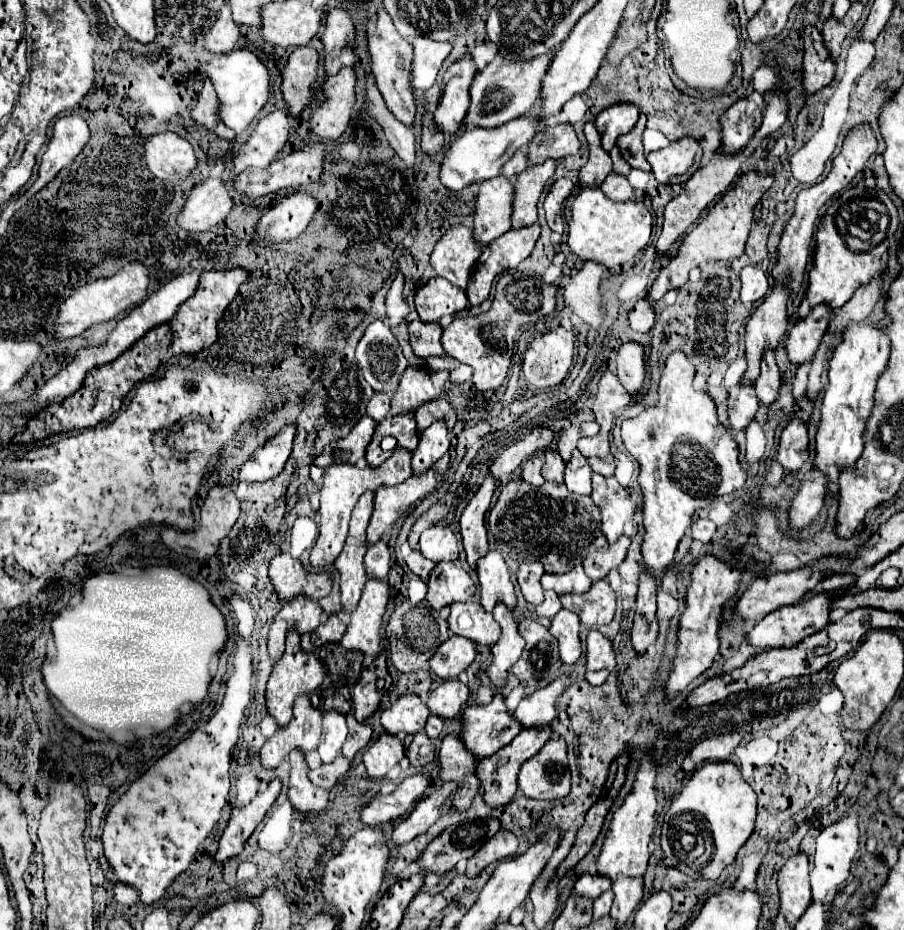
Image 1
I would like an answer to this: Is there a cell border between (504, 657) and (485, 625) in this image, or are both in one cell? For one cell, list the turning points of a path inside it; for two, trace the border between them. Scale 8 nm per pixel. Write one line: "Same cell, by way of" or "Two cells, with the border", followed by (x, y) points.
Two cells, with the border (490, 647), (493, 647), (499, 641), (500, 635), (502, 634), (502, 630), (500, 629), (499, 623), (493, 618), (492, 613)

